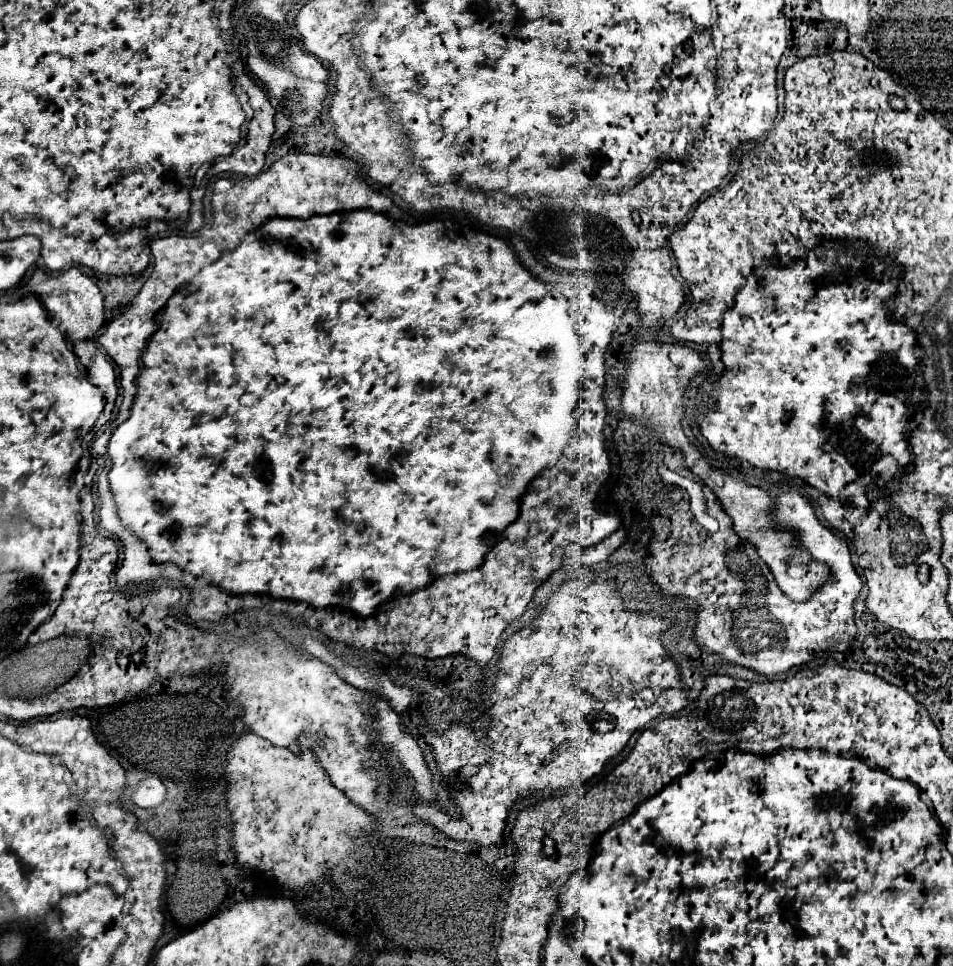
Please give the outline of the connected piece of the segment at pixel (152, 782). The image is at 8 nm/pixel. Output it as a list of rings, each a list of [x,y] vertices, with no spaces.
[[[145,778],[141,784],[133,790],[131,802],[139,808],[155,808],[165,800],[165,786],[159,778]]]

